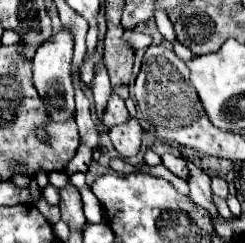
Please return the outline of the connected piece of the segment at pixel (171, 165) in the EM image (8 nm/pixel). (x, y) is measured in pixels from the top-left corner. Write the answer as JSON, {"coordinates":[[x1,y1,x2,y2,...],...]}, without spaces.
{"coordinates":[[164,154,162,156,162,164,172,172,172,174,176,174,178,178,182,178,182,180,186,180,188,178,188,162,184,160,184,158,180,158,180,156,174,156,174,154]]}

